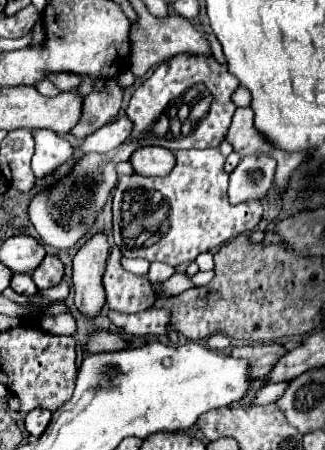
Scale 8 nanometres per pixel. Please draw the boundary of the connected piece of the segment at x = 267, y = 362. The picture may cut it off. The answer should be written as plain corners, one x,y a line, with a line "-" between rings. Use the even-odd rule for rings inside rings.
271,342
271,344
257,344
257,346
241,346
241,348
233,348
231,354
235,358
245,358
251,362
251,368
253,368
253,376
255,380
263,382
269,372
273,370
273,366
277,364
277,360
281,356
285,356
285,348
283,344
279,342

